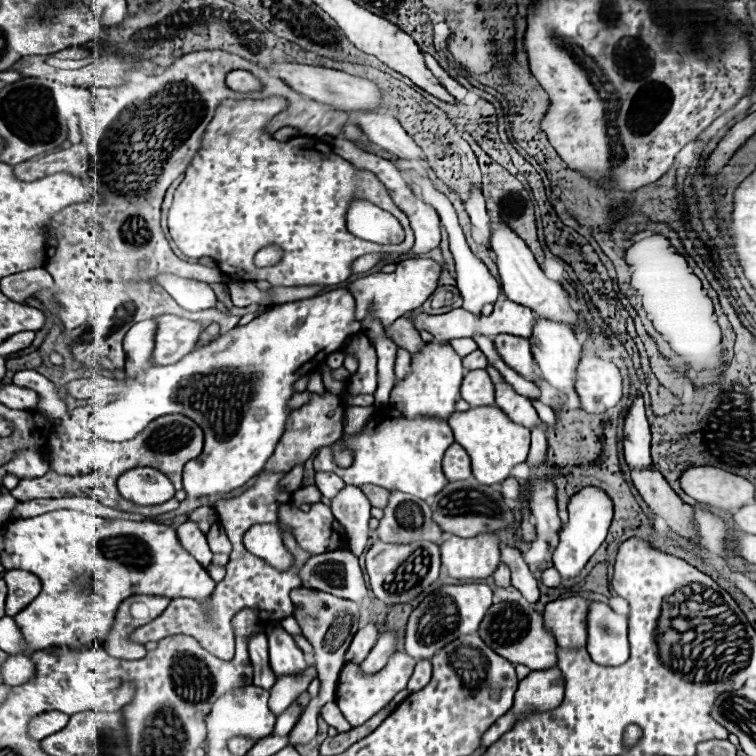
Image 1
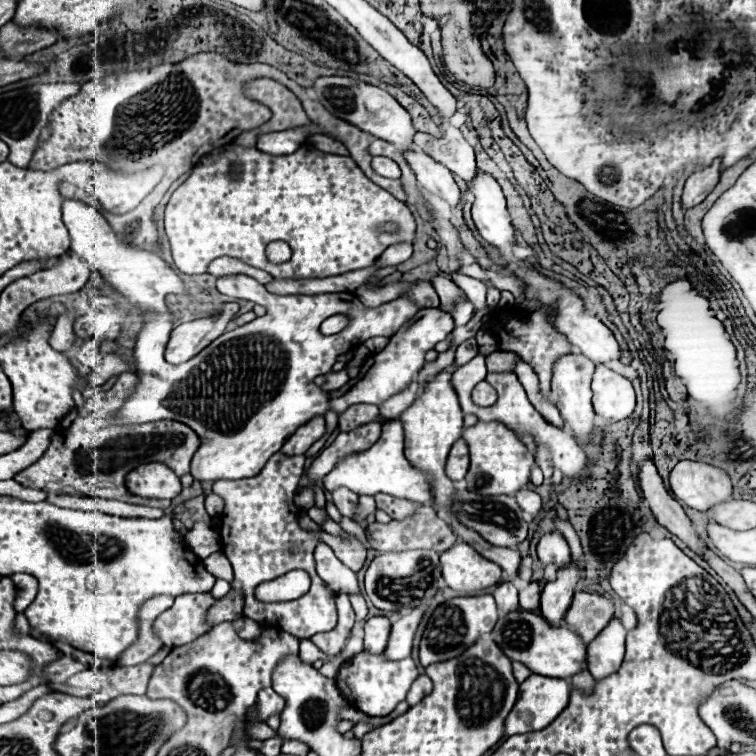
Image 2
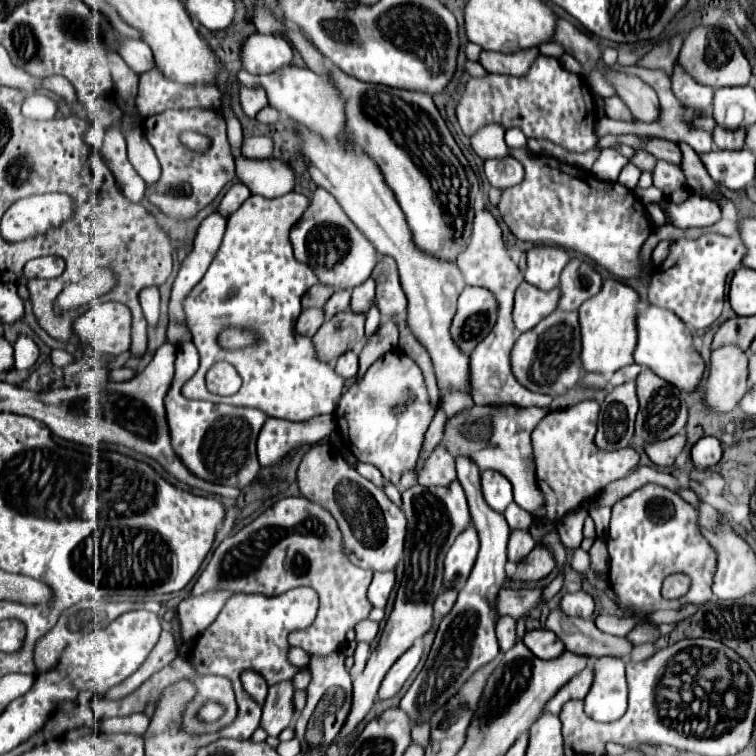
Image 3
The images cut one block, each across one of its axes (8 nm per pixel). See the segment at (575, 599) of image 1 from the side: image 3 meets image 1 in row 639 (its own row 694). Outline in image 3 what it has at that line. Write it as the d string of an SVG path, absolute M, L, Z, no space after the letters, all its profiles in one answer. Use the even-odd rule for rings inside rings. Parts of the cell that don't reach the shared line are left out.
M588 664L580 674L576 674L568 684L564 684L564 686L546 702L544 710L558 716L560 710L562 710L562 706L564 706L568 700L582 700L582 698L588 694L592 682L594 682L594 668L592 668L592 664Z

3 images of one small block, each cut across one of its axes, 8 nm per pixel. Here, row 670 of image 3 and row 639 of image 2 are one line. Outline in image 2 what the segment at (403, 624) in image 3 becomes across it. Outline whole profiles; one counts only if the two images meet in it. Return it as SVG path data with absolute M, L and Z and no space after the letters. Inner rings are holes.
M374 616L364 624L364 652L382 654L390 634L390 620L386 616Z

